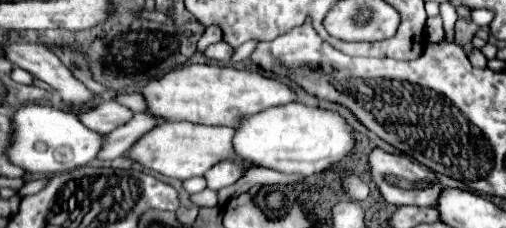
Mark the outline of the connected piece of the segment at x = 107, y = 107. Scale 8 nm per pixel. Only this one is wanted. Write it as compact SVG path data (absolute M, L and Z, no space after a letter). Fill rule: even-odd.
M104 101L96 107L90 107L82 113L78 113L78 119L92 131L106 135L108 131L124 125L128 119L132 119L132 111L116 101Z

